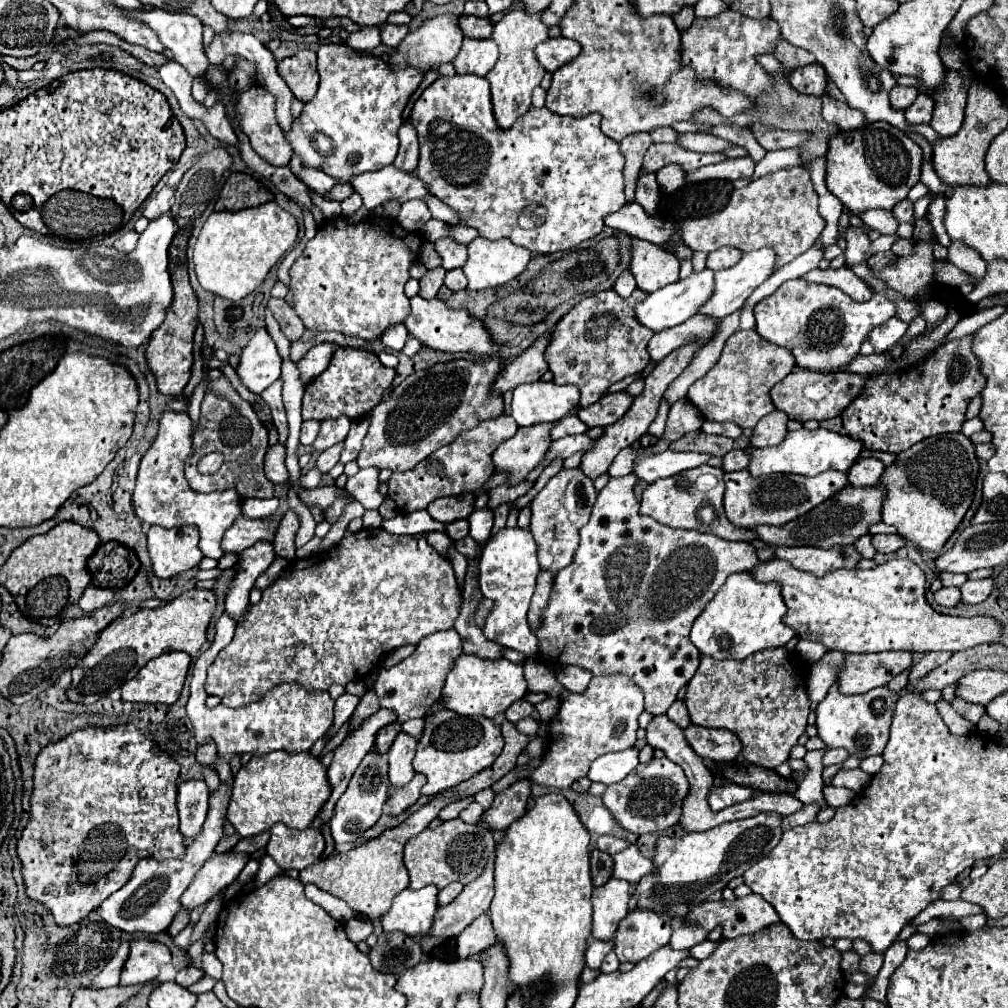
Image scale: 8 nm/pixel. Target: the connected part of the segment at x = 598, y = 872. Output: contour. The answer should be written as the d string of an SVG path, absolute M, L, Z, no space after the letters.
M594 849L592 851L592 881L594 881L594 887L604 885L612 877L612 869L614 869L612 857L604 851Z

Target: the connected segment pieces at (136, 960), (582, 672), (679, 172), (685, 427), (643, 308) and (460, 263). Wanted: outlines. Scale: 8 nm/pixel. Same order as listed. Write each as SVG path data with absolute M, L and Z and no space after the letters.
M140 939L130 943L130 953L128 959L122 967L120 975L120 985L136 985L136 983L146 983L156 979L160 973L160 965L170 963L172 955L166 945Z
M564 665L564 667L558 667L556 679L558 679L570 693L584 693L584 691L588 689L588 685L590 685L592 673L586 671L586 669L580 669L580 667Z
M668 165L668 167L662 167L656 173L656 177L658 177L658 185L660 185L662 193L670 195L670 193L678 191L684 185L686 171L682 167L678 167L678 165Z
M680 399L670 407L668 413L668 423L666 423L666 431L664 431L664 439L668 441L676 441L682 435L690 433L694 427L702 425L702 415L698 413L698 409L694 409L690 405L688 399Z
M704 269L702 273L694 273L684 281L676 281L670 283L654 293L650 293L644 301L638 303L638 307L634 307L634 315L638 319L638 323L642 323L644 327L648 327L650 331L664 331L668 327L676 327L680 323L684 323L686 319L690 319L692 315L698 313L698 307L712 295L714 291L714 271Z
M450 237L438 239L434 245L436 245L438 255L442 257L442 267L444 267L446 271L464 267L464 263L466 263L466 259L468 259L468 255L466 255L466 245L460 245L460 243L456 243L454 239L450 239Z

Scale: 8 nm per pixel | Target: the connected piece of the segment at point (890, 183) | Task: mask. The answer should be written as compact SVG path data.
M882 121L866 123L854 131L840 131L830 139L830 151L826 153L826 187L856 215L868 209L892 209L908 195L912 185L920 181L920 165L922 149L910 137Z

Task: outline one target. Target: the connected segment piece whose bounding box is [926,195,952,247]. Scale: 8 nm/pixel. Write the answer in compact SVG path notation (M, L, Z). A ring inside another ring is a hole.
M936 195L928 207L928 213L926 213L926 219L930 221L930 227L934 229L934 233L938 235L938 241L940 245L944 247L950 247L950 237L944 229L944 213L946 213L946 197L944 195Z

